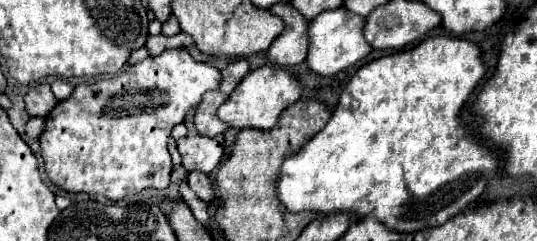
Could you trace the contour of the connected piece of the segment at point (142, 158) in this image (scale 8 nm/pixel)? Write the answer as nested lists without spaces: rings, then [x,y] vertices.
[[[168,50],[160,58],[146,58],[130,66],[122,76],[76,86],[72,96],[60,100],[46,116],[40,152],[48,178],[66,192],[100,194],[110,200],[120,200],[144,188],[166,188],[172,170],[166,138],[184,120],[186,112],[200,104],[204,92],[216,90],[216,84],[220,84],[220,70],[210,62],[196,62],[186,50]]]

